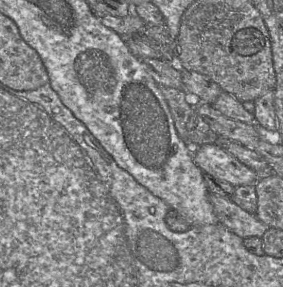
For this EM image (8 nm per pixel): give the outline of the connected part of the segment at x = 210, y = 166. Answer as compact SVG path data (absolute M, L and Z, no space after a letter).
M206 144L192 149L195 164L204 174L228 182L233 187L254 185L257 173L217 144Z

